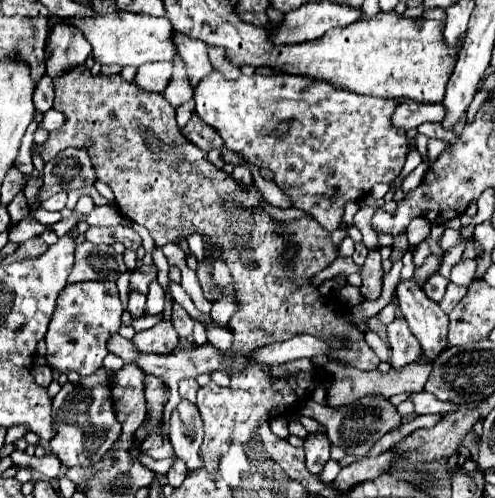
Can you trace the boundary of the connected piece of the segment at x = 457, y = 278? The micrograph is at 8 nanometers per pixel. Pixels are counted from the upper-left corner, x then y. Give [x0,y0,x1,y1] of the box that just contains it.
[450,259,476,285]

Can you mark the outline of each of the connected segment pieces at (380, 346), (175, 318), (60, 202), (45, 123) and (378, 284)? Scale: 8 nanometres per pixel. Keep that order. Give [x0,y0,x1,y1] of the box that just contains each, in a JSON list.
[[364,330,391,362],[172,305,194,339],[40,193,66,211],[40,109,66,131],[360,251,382,299]]

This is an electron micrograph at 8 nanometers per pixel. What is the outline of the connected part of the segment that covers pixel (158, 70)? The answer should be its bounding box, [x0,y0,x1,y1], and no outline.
[136,63,172,93]

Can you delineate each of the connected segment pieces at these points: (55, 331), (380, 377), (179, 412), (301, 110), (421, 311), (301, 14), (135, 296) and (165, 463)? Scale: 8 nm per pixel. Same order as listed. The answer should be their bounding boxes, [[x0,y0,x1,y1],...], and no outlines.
[[46,281,122,375],[328,357,432,405],[170,399,204,471],[194,71,416,233],[396,279,448,361],[272,1,362,45],[128,293,146,319],[138,453,175,474]]

